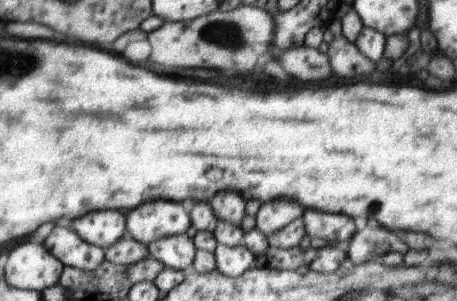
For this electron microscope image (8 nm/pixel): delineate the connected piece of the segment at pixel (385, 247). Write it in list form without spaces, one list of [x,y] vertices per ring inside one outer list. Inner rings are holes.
[[[372,226],[356,232],[348,244],[342,244],[342,249],[354,265],[380,260],[391,251],[400,252],[402,256],[408,251],[404,236],[400,236],[400,232],[388,232]]]

